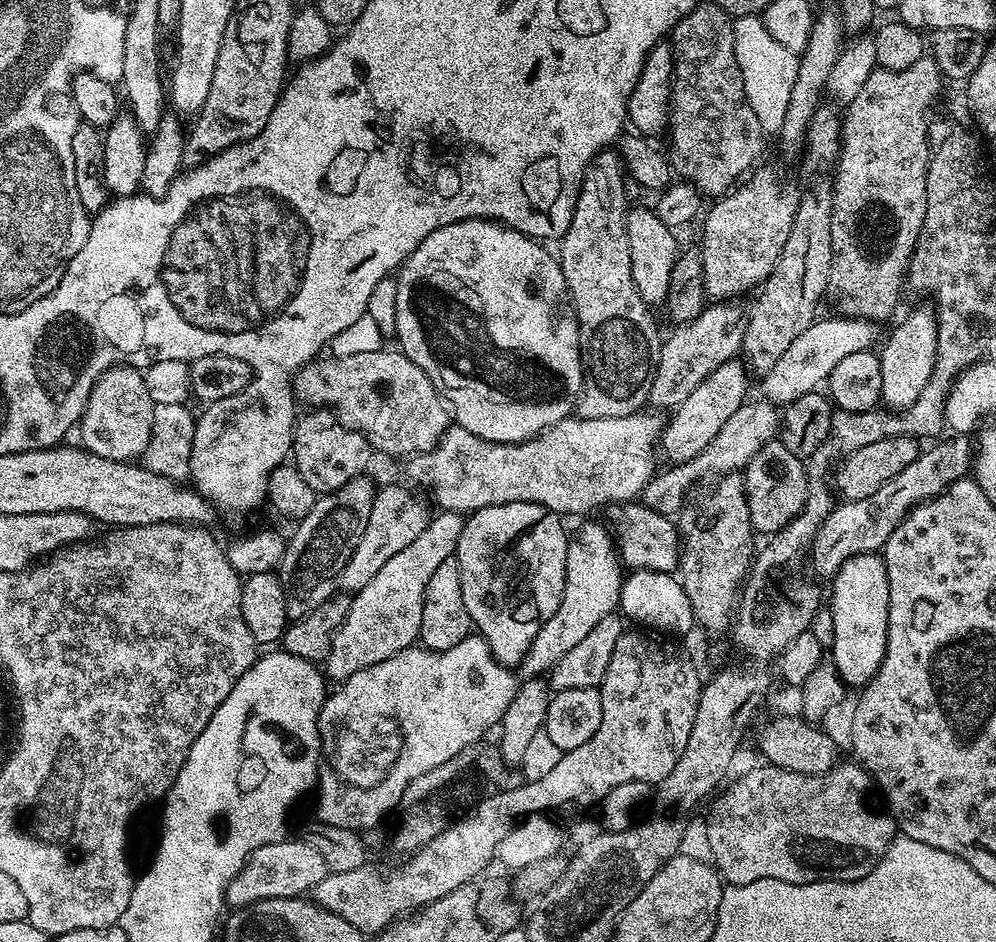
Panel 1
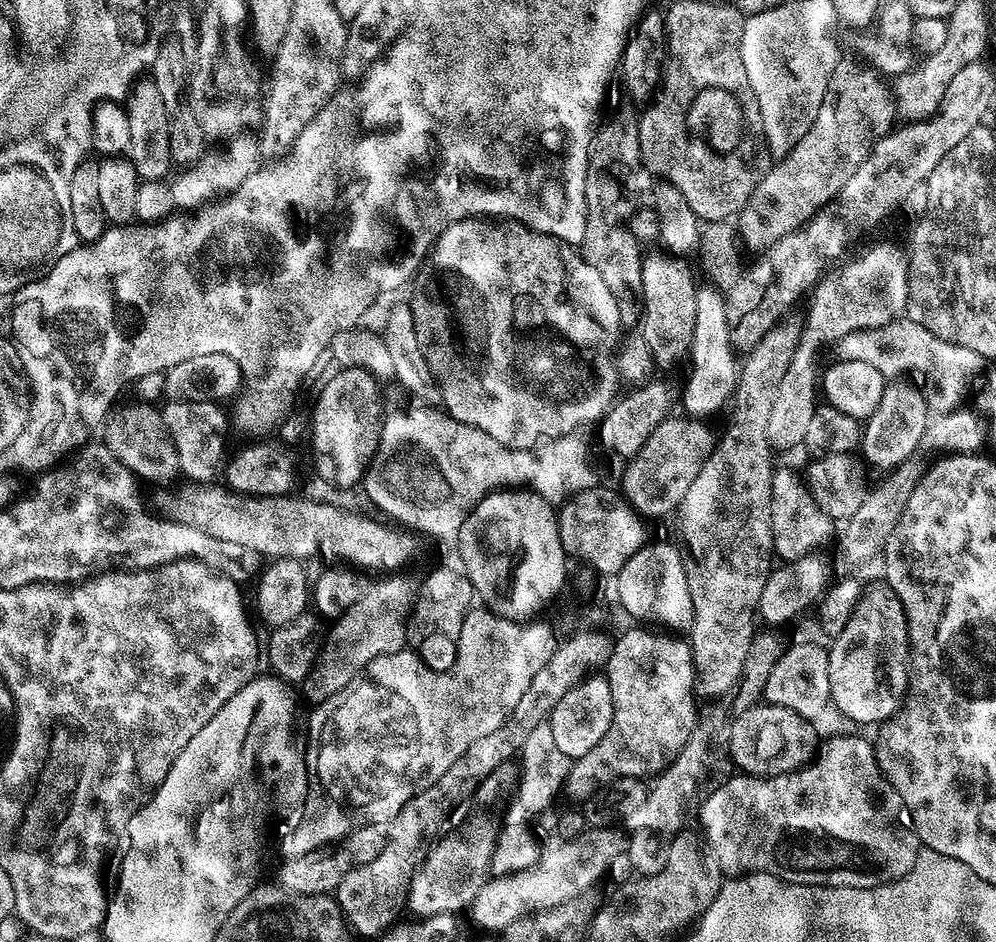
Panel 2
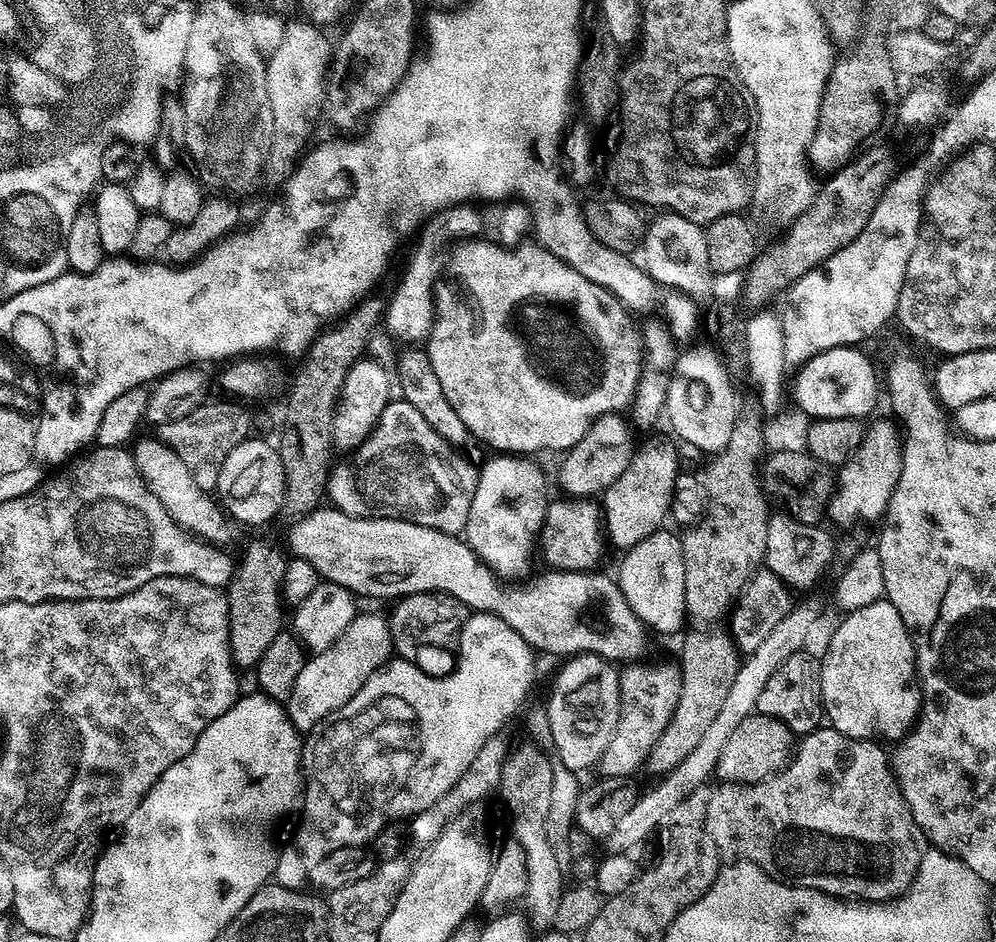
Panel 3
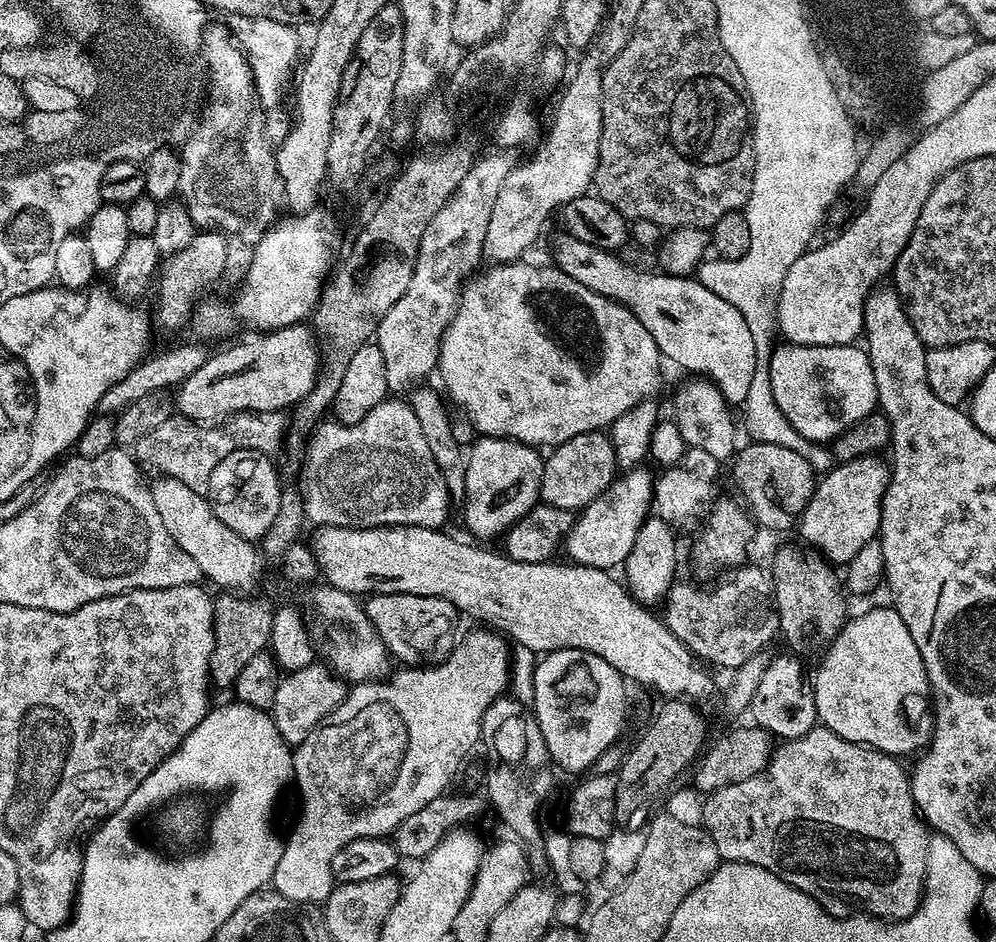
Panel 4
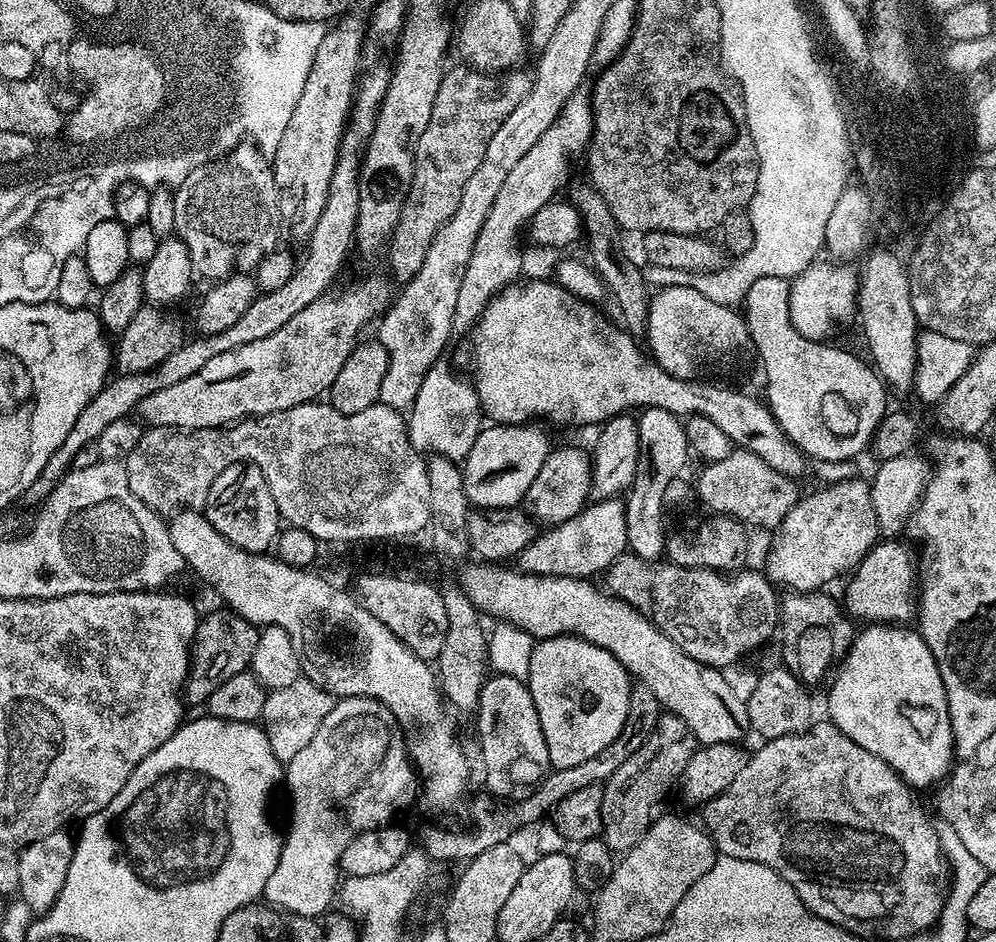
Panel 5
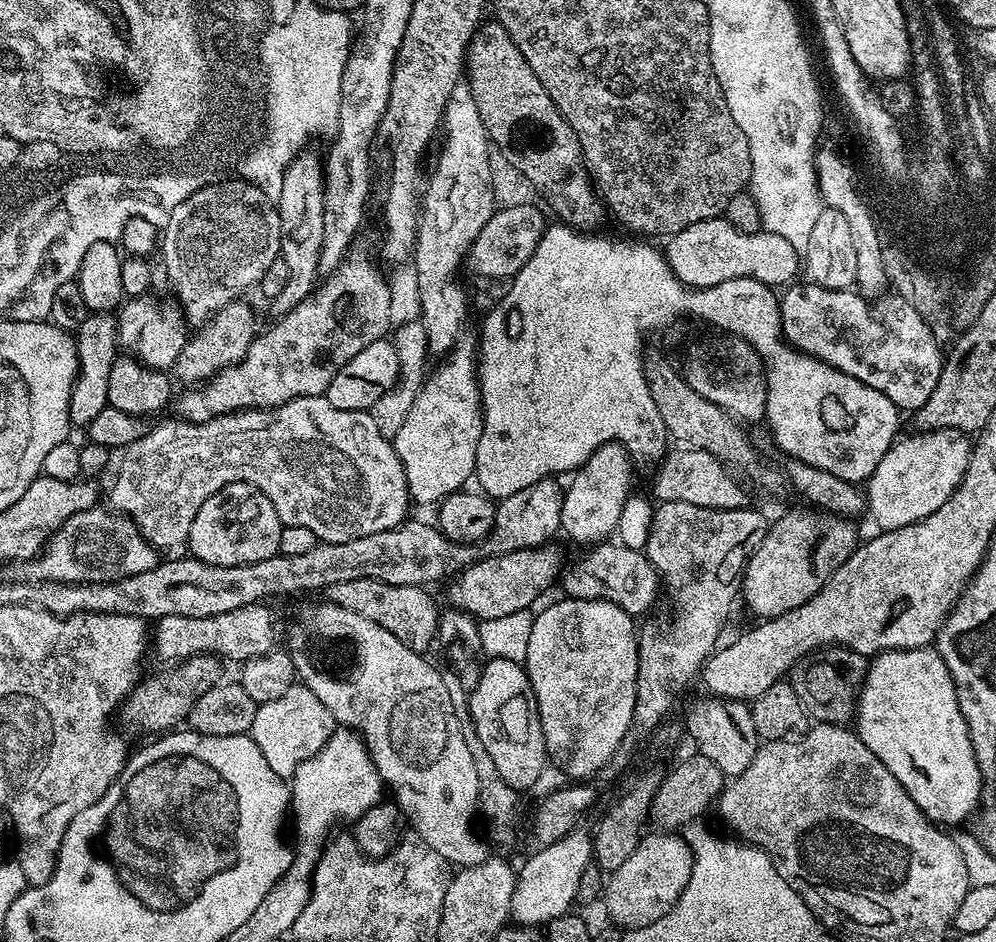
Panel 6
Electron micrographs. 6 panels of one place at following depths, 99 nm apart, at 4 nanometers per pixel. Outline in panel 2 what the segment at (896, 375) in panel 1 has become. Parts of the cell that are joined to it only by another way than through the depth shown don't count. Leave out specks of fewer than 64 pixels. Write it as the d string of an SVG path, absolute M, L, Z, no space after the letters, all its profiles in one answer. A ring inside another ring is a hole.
M896 378L885 383L884 398L878 409L878 415L869 416L862 428L865 456L863 459L876 468L884 467L884 470L900 468L903 461L915 453L919 417L923 418L929 413L927 402L914 383L904 378Z

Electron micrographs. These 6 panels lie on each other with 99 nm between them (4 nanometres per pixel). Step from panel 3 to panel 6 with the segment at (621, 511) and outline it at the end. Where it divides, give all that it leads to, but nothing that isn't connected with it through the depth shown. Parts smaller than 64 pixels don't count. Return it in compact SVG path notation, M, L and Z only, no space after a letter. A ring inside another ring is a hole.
M553 546L514 550L501 556L486 556L469 564L455 577L448 588L451 607L475 617L477 621L506 618L515 612L531 609L532 603L551 586L559 581L566 560Z

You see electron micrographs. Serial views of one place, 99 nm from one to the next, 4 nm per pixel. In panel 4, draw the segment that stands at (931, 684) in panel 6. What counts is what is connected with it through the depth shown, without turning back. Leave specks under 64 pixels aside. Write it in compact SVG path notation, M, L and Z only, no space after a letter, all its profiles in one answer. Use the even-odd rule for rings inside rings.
M887 607L864 612L861 616L853 615L849 619L835 640L827 645L828 653L816 676L814 672L812 693L816 715L823 727L855 744L876 748L887 756L905 758L911 752L916 754L927 748L932 740L934 709L930 703L928 674L920 648L914 644L914 638L910 638L910 630L906 630L906 622L902 622L895 607Z

